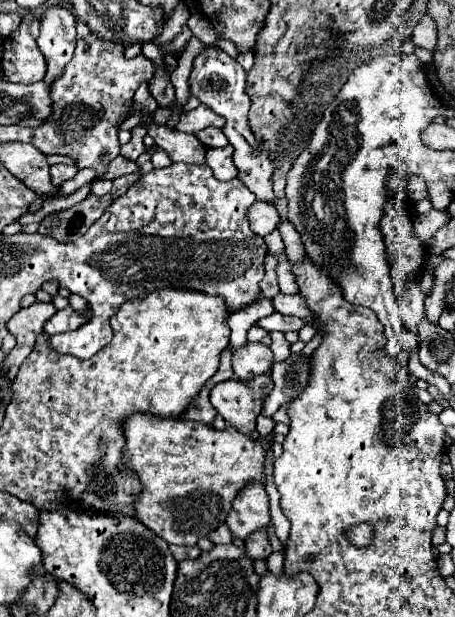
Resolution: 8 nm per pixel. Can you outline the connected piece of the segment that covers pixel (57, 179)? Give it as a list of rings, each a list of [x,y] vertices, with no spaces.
[[[51,165],[51,183],[55,187],[59,187],[63,181],[73,179],[73,175],[77,175],[77,167],[75,165]]]

